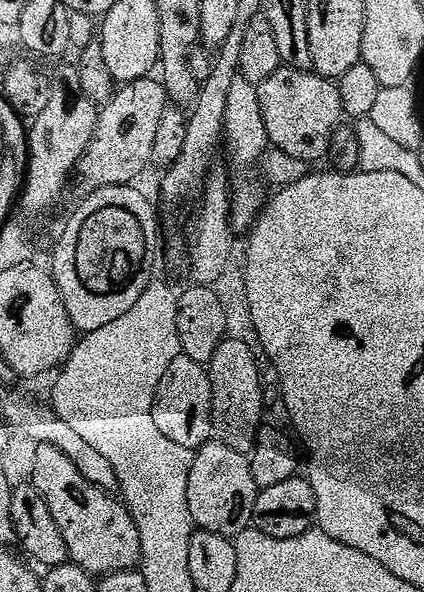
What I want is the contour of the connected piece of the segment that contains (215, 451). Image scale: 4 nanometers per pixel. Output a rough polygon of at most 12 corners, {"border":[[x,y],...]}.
{"border":[[196,449],[185,500],[200,531],[236,538],[259,489],[246,453]]}

